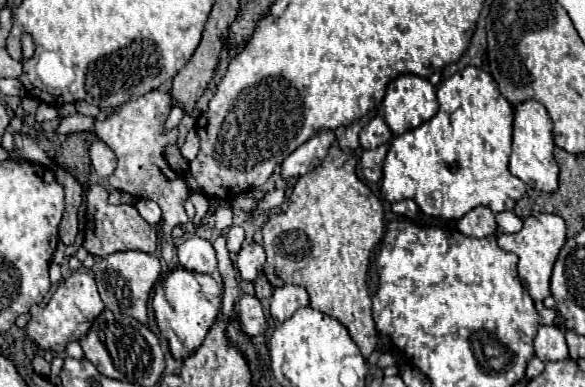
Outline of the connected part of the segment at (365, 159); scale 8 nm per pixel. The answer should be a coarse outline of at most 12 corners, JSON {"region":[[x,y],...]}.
{"region":[[389,146],[365,150],[361,172],[371,182],[381,182]]}

